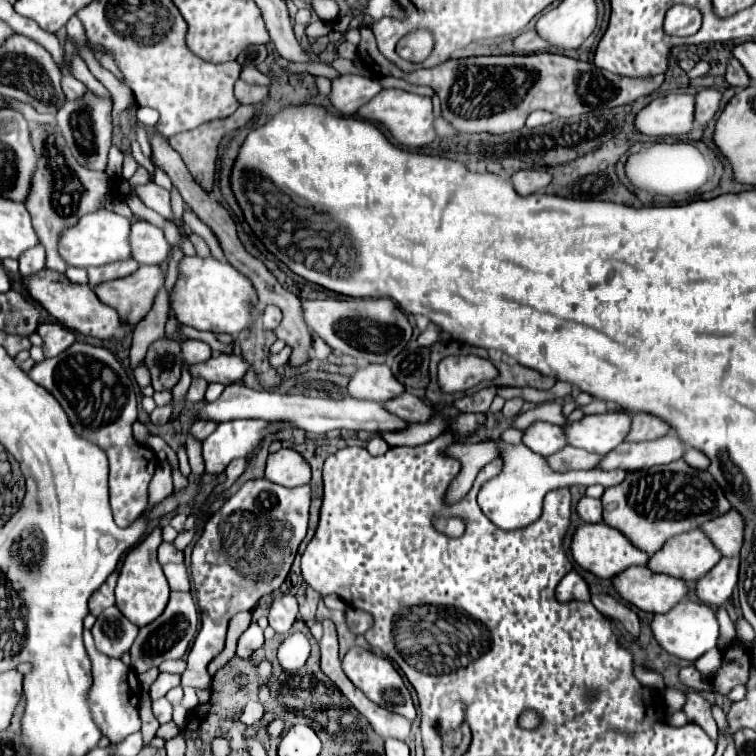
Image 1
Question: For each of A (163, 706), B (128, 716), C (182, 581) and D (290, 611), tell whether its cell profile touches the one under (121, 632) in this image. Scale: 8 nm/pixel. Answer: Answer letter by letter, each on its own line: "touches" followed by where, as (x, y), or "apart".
A: apart
B: touches (100, 650)
C: apart
D: apart

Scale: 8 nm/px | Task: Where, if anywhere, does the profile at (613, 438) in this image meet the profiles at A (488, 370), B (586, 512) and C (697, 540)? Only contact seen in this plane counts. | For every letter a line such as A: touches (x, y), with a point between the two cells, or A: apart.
A: apart
B: apart
C: apart

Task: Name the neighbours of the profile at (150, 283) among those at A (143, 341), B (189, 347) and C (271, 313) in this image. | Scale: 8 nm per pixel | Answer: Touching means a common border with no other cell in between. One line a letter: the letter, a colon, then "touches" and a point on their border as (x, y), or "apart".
A: touches (152, 307)
B: apart
C: apart

